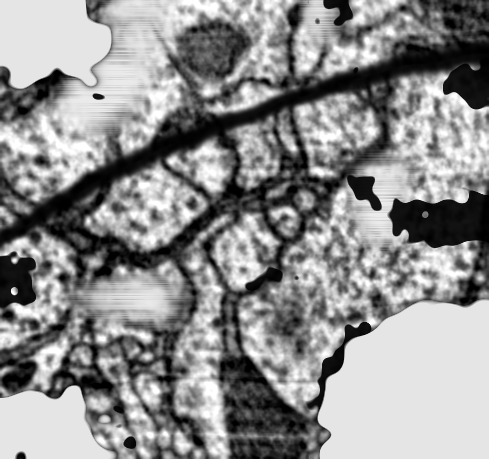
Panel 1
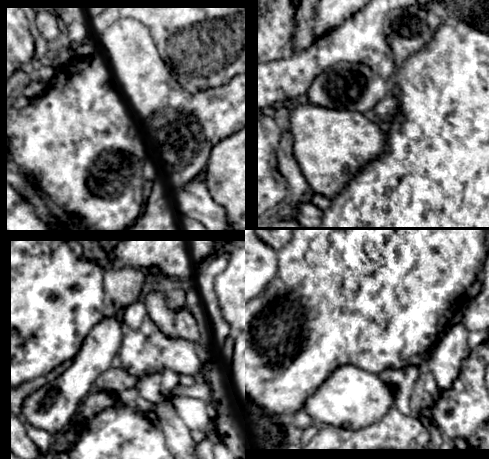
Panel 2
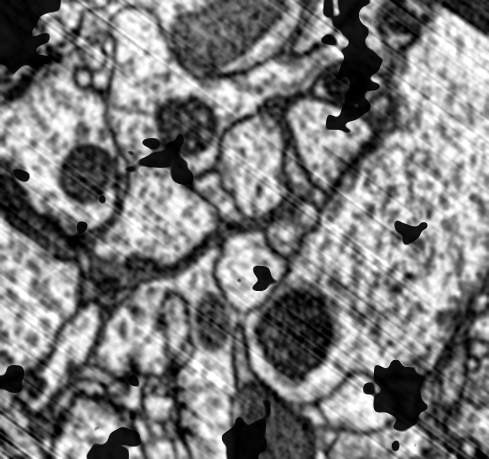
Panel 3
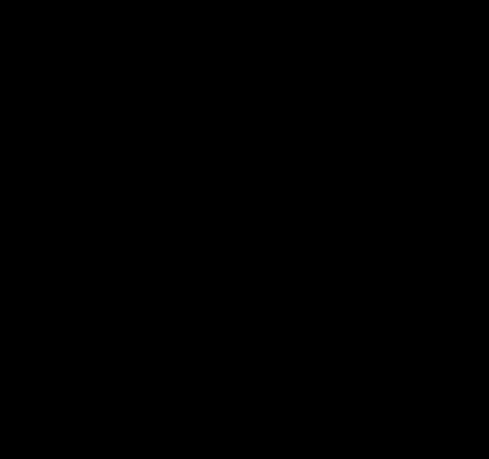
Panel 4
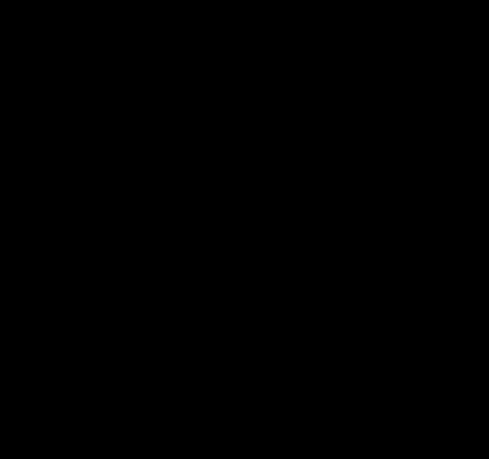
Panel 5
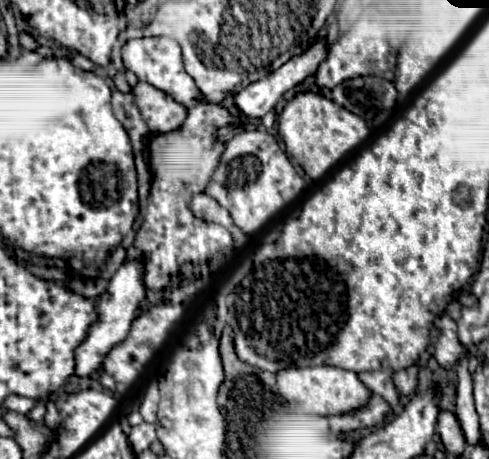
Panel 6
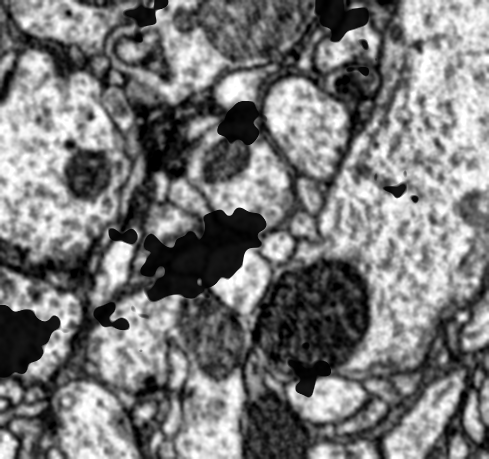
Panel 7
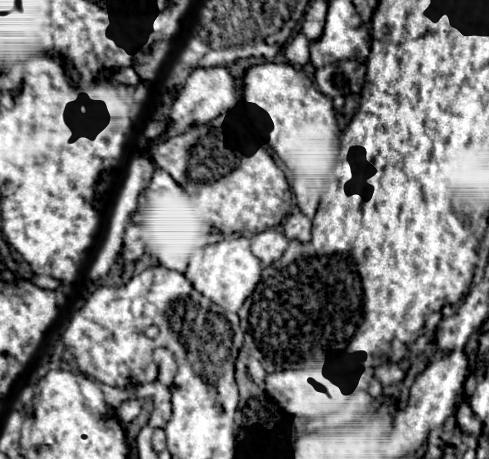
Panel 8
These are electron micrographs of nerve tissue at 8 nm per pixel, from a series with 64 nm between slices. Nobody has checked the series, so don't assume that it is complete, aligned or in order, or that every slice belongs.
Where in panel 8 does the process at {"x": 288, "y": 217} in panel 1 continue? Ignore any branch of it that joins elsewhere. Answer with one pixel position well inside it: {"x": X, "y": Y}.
{"x": 269, "y": 246}

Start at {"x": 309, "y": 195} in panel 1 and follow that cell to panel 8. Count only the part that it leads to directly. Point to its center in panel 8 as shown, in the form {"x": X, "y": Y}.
{"x": 298, "y": 228}

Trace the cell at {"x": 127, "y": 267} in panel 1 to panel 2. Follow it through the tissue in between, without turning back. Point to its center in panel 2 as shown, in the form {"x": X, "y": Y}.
{"x": 178, "y": 323}

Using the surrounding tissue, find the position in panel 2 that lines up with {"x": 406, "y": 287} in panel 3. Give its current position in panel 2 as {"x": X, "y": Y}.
{"x": 397, "y": 280}

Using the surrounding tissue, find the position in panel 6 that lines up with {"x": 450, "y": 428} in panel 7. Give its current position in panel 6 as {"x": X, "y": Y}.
{"x": 446, "y": 424}

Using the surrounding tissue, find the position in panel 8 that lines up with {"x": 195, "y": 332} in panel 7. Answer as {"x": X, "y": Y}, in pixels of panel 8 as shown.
{"x": 181, "y": 325}

